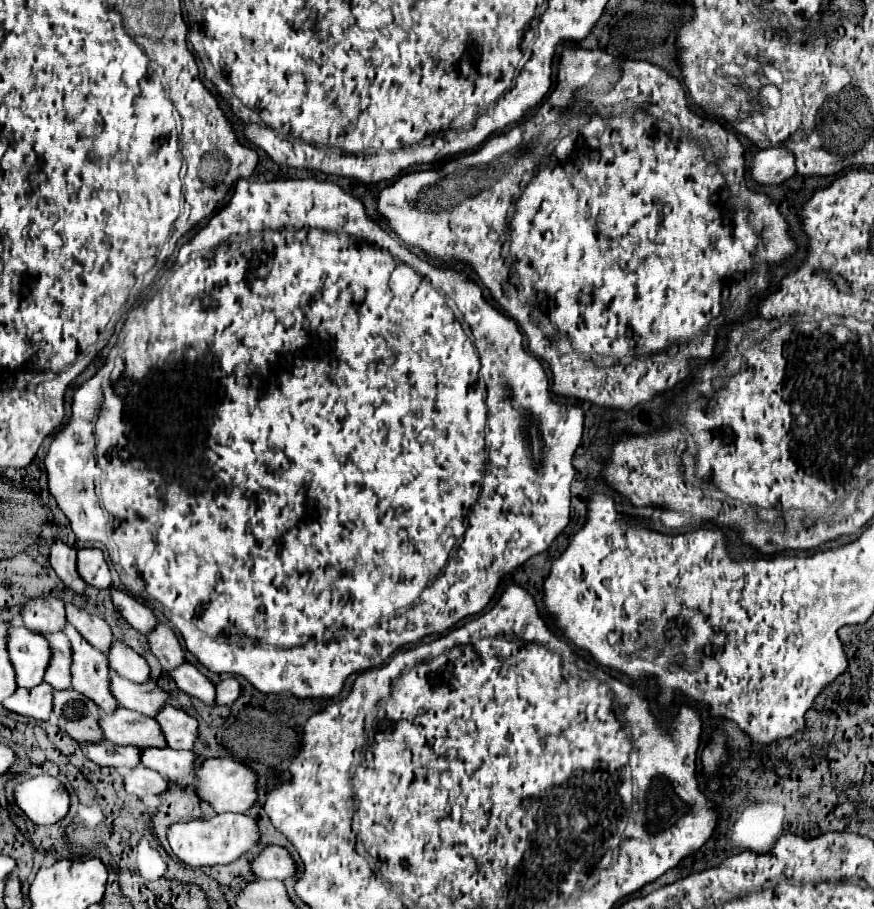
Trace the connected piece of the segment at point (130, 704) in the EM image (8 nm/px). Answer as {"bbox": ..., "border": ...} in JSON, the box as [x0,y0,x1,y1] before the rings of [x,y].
{"bbox":[110,672,170,718],"border":[[[112,672],[110,684],[114,690],[114,698],[120,702],[120,706],[136,710],[150,718],[154,718],[170,700],[170,694],[162,690],[154,680],[136,684],[130,680],[122,680],[116,672]]]}

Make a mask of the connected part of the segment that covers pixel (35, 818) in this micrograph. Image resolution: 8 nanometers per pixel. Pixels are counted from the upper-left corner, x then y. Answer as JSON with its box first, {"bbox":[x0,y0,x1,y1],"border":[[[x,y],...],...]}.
{"bbox":[14,774,70,826],"border":[[[44,774],[18,784],[14,798],[16,808],[38,826],[52,826],[60,822],[70,810],[70,794],[64,784]]]}

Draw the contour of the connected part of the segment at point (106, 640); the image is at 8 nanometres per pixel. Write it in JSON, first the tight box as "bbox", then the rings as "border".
{"bbox":[66,602,112,652],"border":[[[66,602],[66,616],[68,616],[68,622],[94,646],[98,648],[100,652],[108,652],[110,646],[112,646],[112,630],[110,626],[98,618],[98,616],[92,616],[80,608],[76,608],[74,604]]]}

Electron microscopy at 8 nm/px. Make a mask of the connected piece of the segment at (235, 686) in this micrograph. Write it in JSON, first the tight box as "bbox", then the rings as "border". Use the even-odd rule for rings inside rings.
{"bbox":[216,678,242,704],"border":[[[228,678],[216,684],[216,704],[232,704],[242,694],[242,686],[236,678]]]}

